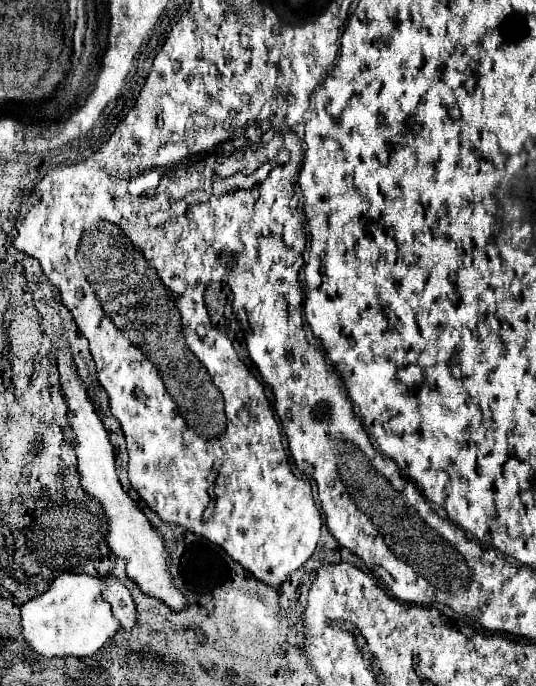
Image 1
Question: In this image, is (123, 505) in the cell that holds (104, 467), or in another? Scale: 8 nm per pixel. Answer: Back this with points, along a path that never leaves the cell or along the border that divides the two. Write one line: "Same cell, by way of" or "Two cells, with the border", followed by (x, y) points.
Same cell, by way of (113, 486)

